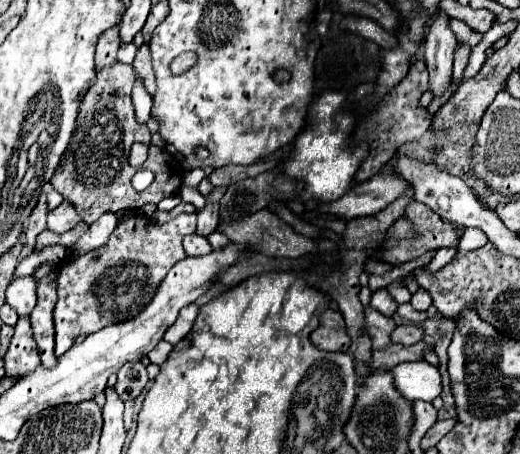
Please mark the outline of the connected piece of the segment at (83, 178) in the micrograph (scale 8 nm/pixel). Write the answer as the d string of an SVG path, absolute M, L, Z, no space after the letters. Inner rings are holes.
M113 63L97 71L97 79L93 87L85 93L79 105L77 127L69 141L69 147L51 177L51 185L55 191L63 195L69 203L75 205L77 213L85 223L93 223L105 211L133 209L143 207L145 203L159 203L161 199L177 193L183 185L183 169L181 161L175 155L165 155L163 149L151 145L151 135L147 125L139 125L133 115L131 105L131 87L135 81L135 73L131 65ZM135 141L149 145L149 157L145 161L145 169L155 173L155 181L145 191L135 191L131 185L131 177L135 169L129 165L129 149Z

